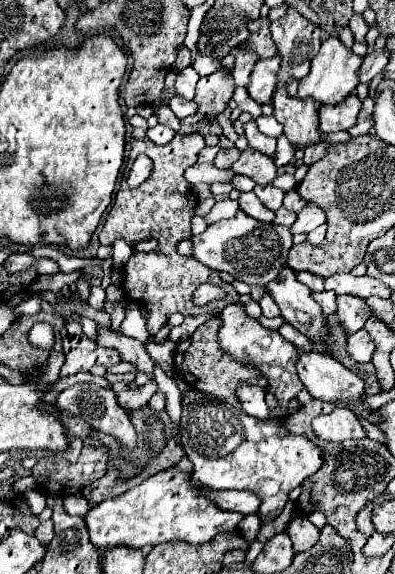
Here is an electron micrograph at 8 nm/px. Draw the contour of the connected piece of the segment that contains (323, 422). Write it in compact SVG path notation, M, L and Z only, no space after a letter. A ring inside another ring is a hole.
M336 407L332 413L316 417L312 421L312 429L320 439L334 441L334 443L366 437L358 417L346 407Z

